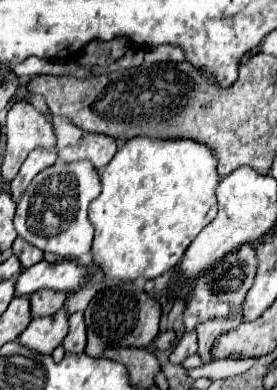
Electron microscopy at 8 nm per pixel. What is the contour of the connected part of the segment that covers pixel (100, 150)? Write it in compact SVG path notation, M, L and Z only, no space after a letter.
M83 134L83 138L75 146L67 146L59 150L59 160L61 162L89 160L95 166L95 170L101 172L111 162L115 152L117 152L117 146L111 136Z

